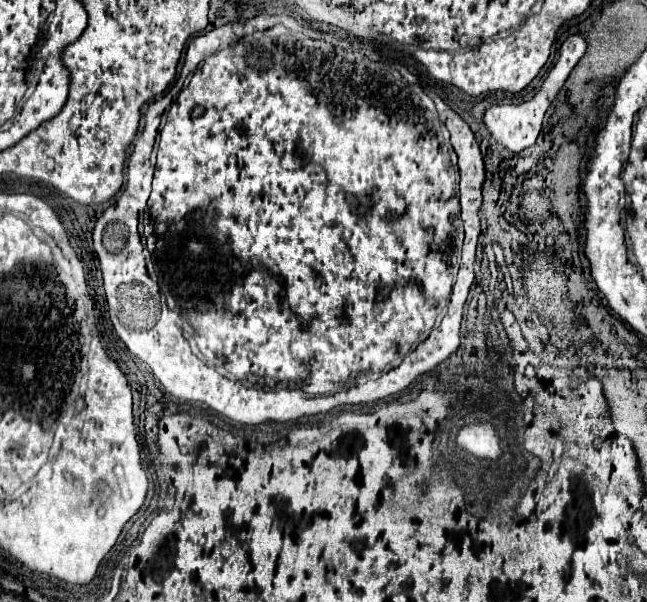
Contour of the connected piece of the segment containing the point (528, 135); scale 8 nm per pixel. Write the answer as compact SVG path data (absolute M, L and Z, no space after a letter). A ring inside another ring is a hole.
M580 34L570 36L570 38L562 44L558 64L550 70L548 78L544 80L542 90L540 90L530 102L524 102L524 104L518 104L518 106L512 106L512 104L494 104L494 106L490 106L490 108L486 110L486 114L484 114L486 128L488 128L488 132L490 132L504 148L508 148L508 150L512 150L512 152L522 152L524 148L528 148L528 146L532 146L532 144L536 142L536 138L538 138L538 134L540 134L540 128L542 128L542 120L544 120L546 110L550 108L552 100L558 96L560 88L564 86L564 82L566 82L568 74L572 72L572 68L574 68L574 66L578 64L578 60L582 58L584 50L586 50L586 40L584 40Z

